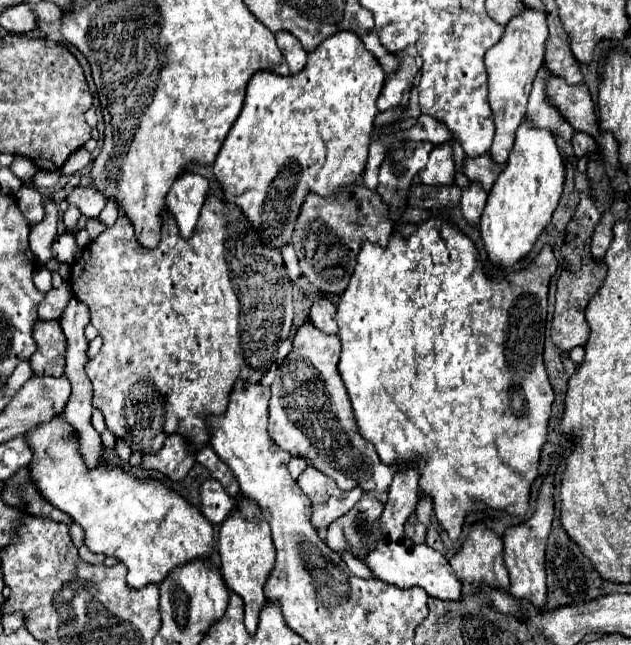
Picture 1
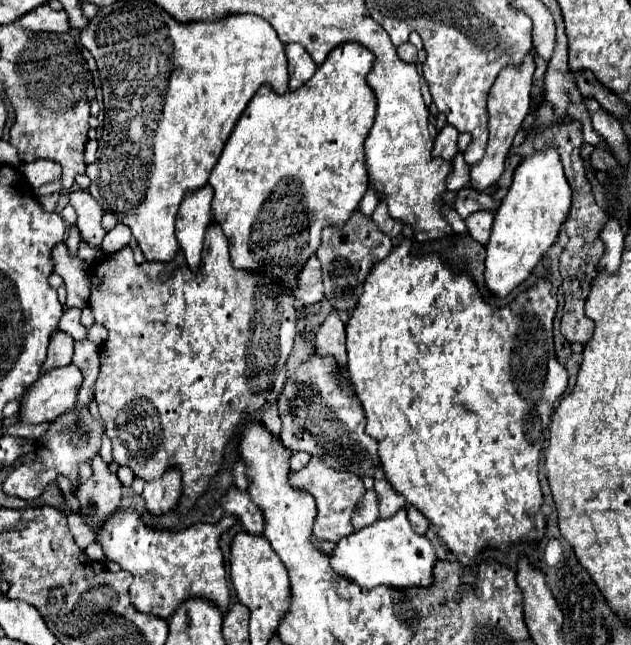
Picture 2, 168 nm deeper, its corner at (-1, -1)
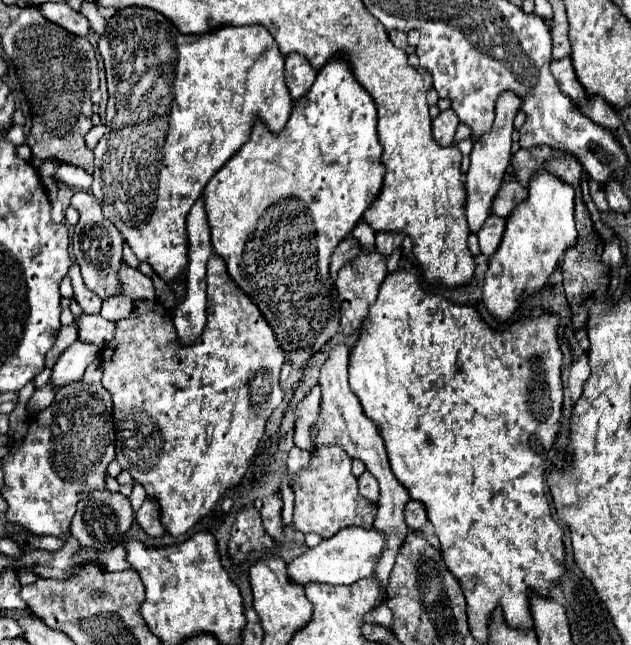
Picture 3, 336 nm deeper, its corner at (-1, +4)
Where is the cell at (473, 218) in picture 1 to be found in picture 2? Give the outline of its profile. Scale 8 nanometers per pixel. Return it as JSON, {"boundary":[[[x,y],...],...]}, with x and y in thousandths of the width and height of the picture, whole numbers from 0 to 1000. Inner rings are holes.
{"boundary":[[[754,327],[745,336],[739,336],[739,352],[745,367],[770,380],[777,367],[777,355],[780,355],[780,340],[783,340],[780,327]]]}

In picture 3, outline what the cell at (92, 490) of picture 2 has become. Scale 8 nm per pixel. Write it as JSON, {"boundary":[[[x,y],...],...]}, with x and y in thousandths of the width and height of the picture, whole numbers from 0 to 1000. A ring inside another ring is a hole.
{"boundary":[[[146,763],[136,775],[124,781],[111,825],[130,847],[146,847],[155,856],[162,856],[193,843],[209,809],[212,809],[212,794],[200,769],[193,769],[190,763]]]}

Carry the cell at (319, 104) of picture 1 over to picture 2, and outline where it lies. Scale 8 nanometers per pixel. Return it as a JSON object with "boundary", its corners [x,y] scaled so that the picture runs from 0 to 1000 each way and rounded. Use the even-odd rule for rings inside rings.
{"boundary":[[[539,67],[532,76],[526,76],[526,82],[520,82],[517,95],[501,107],[498,119],[482,129],[479,135],[466,138],[466,141],[453,141],[450,147],[434,144],[431,135],[415,132],[406,147],[399,150],[399,157],[393,160],[390,172],[384,175],[384,181],[377,184],[365,216],[358,219],[358,228],[342,253],[342,259],[333,268],[333,287],[339,290],[339,312],[336,312],[336,330],[339,340],[349,346],[355,364],[365,374],[365,398],[368,408],[377,411],[377,417],[415,417],[422,423],[434,423],[431,429],[441,429],[450,436],[450,442],[456,448],[466,445],[466,426],[479,417],[479,411],[485,408],[485,402],[491,395],[498,395],[498,389],[504,386],[507,377],[507,358],[513,349],[545,349],[545,343],[552,343],[552,336],[561,330],[561,324],[567,321],[571,309],[577,305],[580,293],[583,293],[583,265],[580,265],[580,243],[577,243],[577,216],[590,197],[593,178],[596,178],[596,150],[593,141],[583,135],[580,116],[590,110],[596,88],[593,82],[586,82],[580,73],[574,73],[571,67]]]}

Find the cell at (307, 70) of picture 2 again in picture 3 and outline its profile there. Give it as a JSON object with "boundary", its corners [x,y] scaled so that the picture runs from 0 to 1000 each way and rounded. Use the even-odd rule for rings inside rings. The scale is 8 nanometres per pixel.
{"boundary":[[[479,87],[453,90],[453,130],[466,158],[475,155],[494,136],[498,121],[501,121],[501,112],[494,112],[494,102],[482,96]]]}

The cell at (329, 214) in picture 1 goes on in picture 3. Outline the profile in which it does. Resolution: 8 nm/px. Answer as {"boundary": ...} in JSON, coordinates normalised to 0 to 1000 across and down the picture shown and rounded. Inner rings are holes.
{"boundary":[[[571,388],[567,400],[552,406],[536,422],[532,447],[539,450],[539,474],[542,474],[539,499],[542,499],[545,521],[558,521],[574,512],[577,499],[583,496],[583,478],[596,468],[599,450],[602,450],[602,440],[609,437],[609,431],[612,431],[612,403],[602,403],[602,397],[596,397],[596,388],[590,388],[590,391]]]}

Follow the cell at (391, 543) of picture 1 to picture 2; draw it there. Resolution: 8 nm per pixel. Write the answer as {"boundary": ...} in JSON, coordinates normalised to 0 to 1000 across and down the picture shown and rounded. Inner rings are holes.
{"boundary":[[[643,786],[615,805],[599,805],[577,820],[542,833],[532,842],[526,864],[526,879],[532,888],[564,901],[577,913],[593,913],[599,907],[615,907],[628,913],[643,910],[685,910],[685,882],[694,870],[691,854],[678,833],[666,833],[653,823],[643,805]]]}

